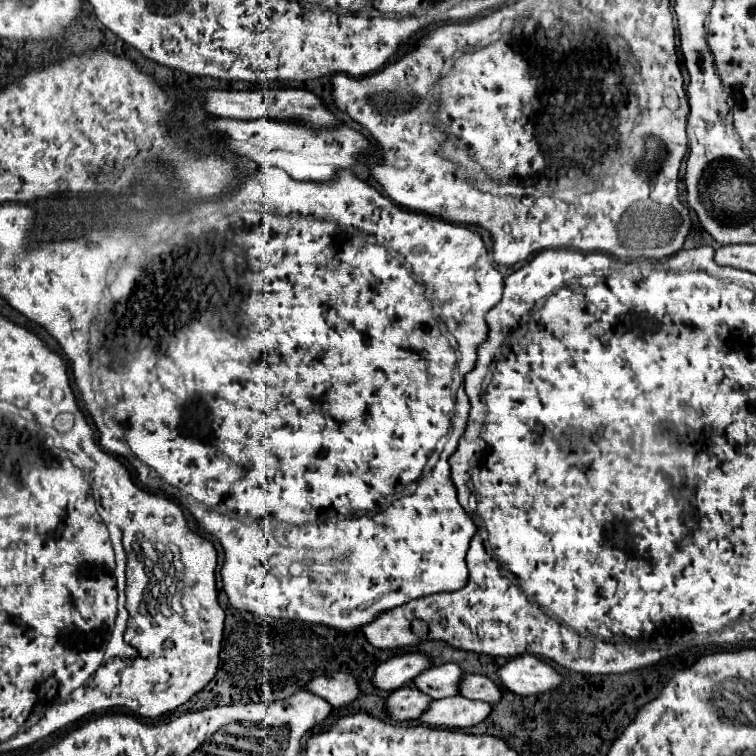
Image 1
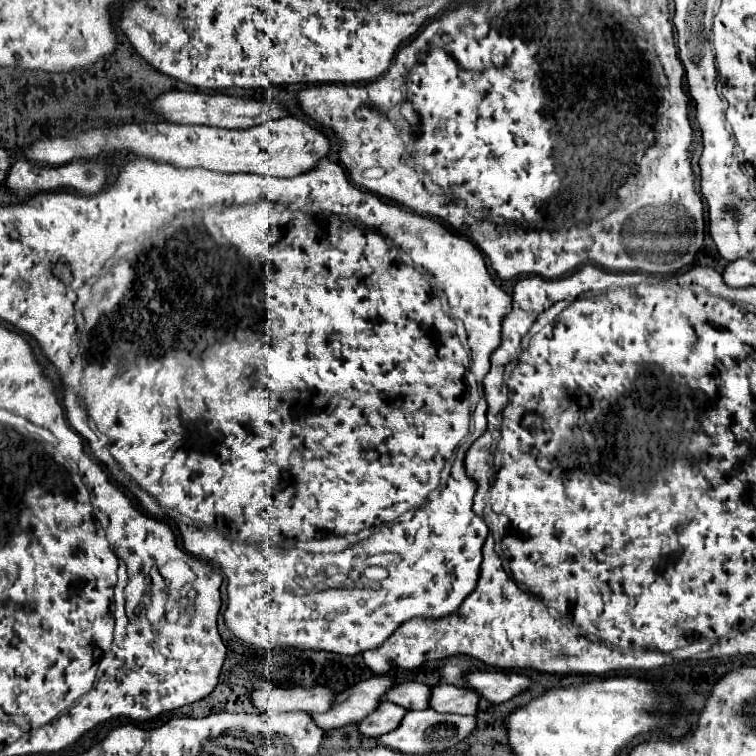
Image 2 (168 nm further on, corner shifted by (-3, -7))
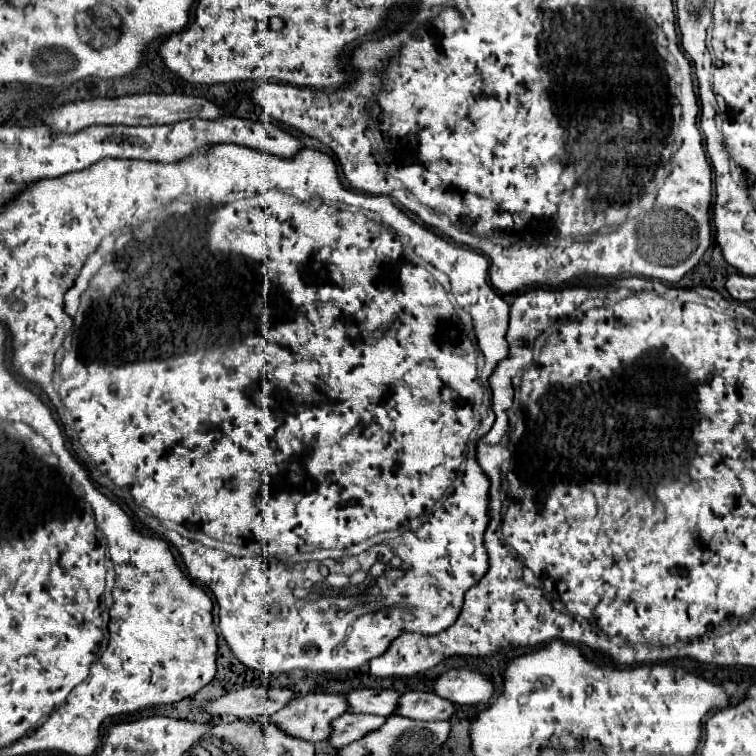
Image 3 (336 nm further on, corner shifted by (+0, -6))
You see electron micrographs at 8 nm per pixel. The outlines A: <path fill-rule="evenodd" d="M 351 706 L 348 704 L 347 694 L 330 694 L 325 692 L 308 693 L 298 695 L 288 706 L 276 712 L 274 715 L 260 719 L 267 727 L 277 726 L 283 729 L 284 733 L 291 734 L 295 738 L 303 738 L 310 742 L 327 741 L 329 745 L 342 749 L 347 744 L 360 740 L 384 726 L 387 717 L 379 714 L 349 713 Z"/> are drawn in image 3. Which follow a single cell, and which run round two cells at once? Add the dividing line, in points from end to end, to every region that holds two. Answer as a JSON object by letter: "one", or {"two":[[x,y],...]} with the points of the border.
{"A":{"two":[[348,713],[340,715],[331,724],[331,731],[326,738],[327,740]]}}

